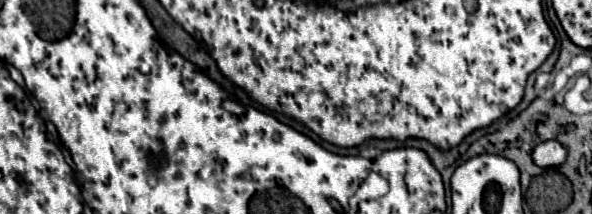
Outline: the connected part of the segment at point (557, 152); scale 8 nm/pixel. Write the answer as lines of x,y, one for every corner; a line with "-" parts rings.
543,141
533,149
532,158
541,168
551,167
557,169
565,163
567,151
559,141

